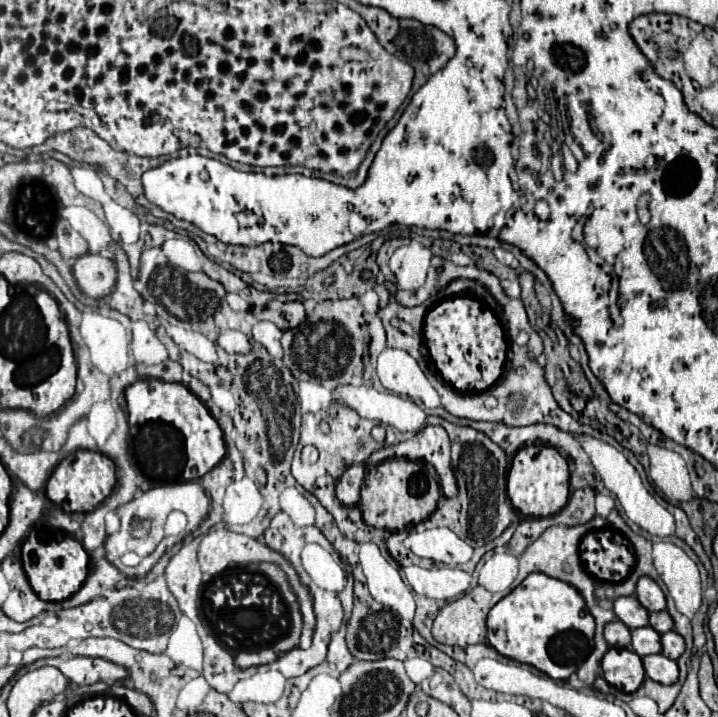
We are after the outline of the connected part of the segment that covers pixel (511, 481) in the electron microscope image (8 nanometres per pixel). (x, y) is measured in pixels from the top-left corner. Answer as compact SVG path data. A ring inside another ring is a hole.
M525 446L511 462L507 474L507 496L515 510L527 518L545 518L557 514L569 498L569 464L551 446Z

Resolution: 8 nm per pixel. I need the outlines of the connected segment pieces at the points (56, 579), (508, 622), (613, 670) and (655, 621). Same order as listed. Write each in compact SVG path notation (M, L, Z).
M35 524L31 528L29 536L21 546L21 562L35 594L41 600L51 602L61 602L73 596L87 578L89 568L89 556L83 550L81 542L73 540L67 532L61 532L59 528L53 528L49 524Z
M541 572L529 574L517 588L499 600L487 616L487 640L501 656L535 666L553 680L567 680L587 660L587 656L593 652L593 630L595 622L593 616L585 610L581 594L573 586Z
M609 648L609 652L603 656L601 668L603 668L603 678L625 694L633 694L645 678L641 658L625 648L623 650Z
M651 612L649 614L649 626L653 630L657 630L659 634L665 634L665 632L669 632L673 628L673 620L671 620L671 616L667 612Z

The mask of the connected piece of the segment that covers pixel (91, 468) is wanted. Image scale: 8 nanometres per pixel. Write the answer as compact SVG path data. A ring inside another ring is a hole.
M79 450L69 454L67 458L57 464L53 470L47 486L45 486L45 496L63 508L67 514L85 514L91 512L95 506L99 506L113 490L115 486L115 464L107 456L91 450Z

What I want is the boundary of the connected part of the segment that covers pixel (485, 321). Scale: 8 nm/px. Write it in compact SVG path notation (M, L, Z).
M449 298L435 306L423 324L423 336L443 380L461 392L489 390L503 372L508 344L499 326L499 320L479 300L473 298Z

